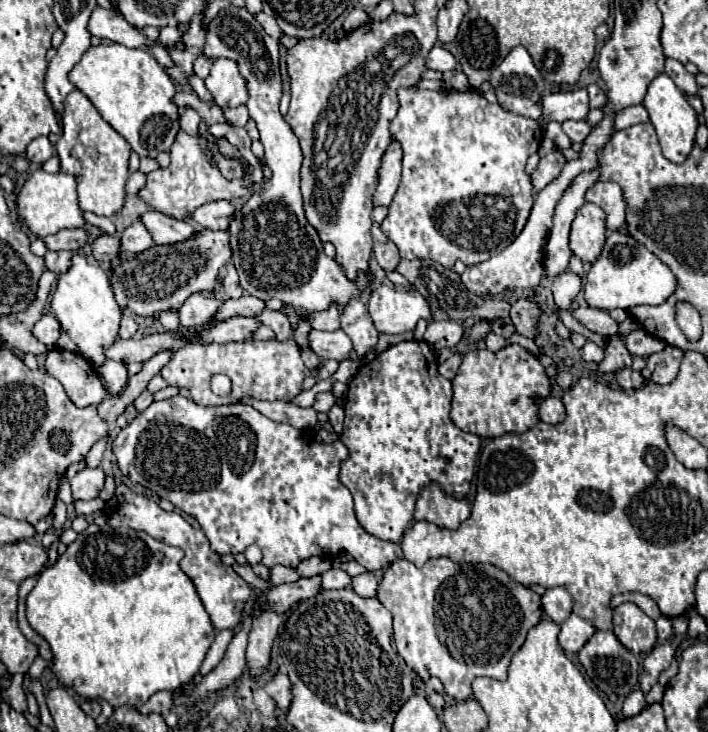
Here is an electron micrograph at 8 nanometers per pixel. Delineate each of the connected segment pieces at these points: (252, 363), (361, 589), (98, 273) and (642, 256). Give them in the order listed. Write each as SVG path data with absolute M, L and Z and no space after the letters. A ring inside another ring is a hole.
M294 340L286 342L226 342L226 344L192 344L174 352L172 360L160 370L160 376L176 388L188 388L192 400L200 406L234 404L240 398L256 400L292 400L300 394L302 380L306 378L306 366L300 358L300 348ZM214 374L226 374L232 378L232 392L226 398L216 396L210 390L210 378Z
M364 572L364 574L352 578L352 588L354 588L356 594L360 594L364 598L374 598L378 582L376 582L376 578L374 578L372 572Z
M74 254L70 268L58 276L56 292L52 294L50 306L62 330L78 346L80 356L86 358L94 368L98 368L106 360L104 348L108 348L118 338L122 314L120 306L114 300L114 292L106 272L98 264L90 264L82 254Z
M612 232L606 236L598 260L592 262L586 274L584 300L588 306L600 310L614 310L614 308L628 310L632 306L642 304L662 304L674 290L676 278L666 264L662 264L652 252L648 252L628 234Z

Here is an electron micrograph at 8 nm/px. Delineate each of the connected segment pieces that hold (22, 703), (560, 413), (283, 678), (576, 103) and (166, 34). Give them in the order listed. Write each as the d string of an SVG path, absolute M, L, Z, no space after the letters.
M15 674L12 676L12 684L2 692L4 702L8 702L16 712L24 713L27 710L26 693L22 688L24 675Z
M550 396L540 404L540 420L546 424L560 424L566 418L566 410L560 398Z
M276 672L276 676L266 684L266 692L274 698L280 710L288 710L292 702L292 692L290 692L290 680L284 672Z
M584 88L546 94L542 96L542 124L548 124L550 120L586 120L588 108L588 92Z
M166 26L166 28L162 28L160 30L160 34L158 34L158 42L162 44L162 46L170 46L170 44L176 44L178 42L178 38L184 34L184 26L182 28L178 28L178 30L170 30L170 26Z

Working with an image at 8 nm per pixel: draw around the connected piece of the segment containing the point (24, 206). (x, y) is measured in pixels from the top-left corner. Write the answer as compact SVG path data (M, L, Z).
M44 170L32 172L26 178L24 186L16 192L16 204L18 204L18 216L28 226L28 230L32 234L36 234L38 238L56 234L64 228L82 228L84 226L82 210L80 210L78 198L76 198L76 180L64 172L58 172L58 174L48 174Z

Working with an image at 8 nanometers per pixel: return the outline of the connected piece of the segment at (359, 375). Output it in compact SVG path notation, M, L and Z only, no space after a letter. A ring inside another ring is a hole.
M404 340L386 348L372 362L362 364L350 380L348 394L344 398L344 434L340 434L340 440L344 440L350 454L340 466L340 480L354 496L358 522L372 536L400 542L404 530L412 524L418 492L432 480L448 494L468 494L482 442L476 434L462 432L454 426L450 420L450 400L452 382L438 372L436 354L424 340Z

